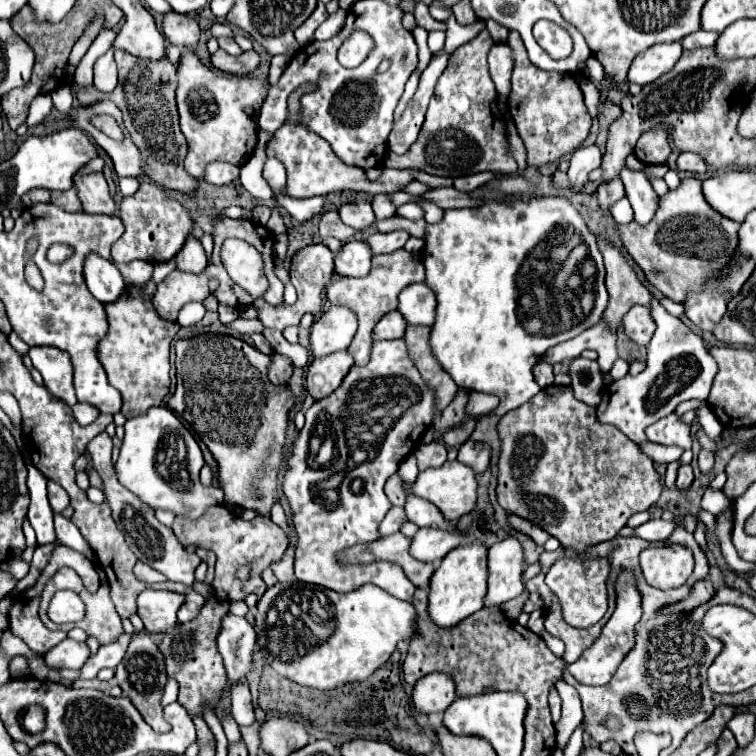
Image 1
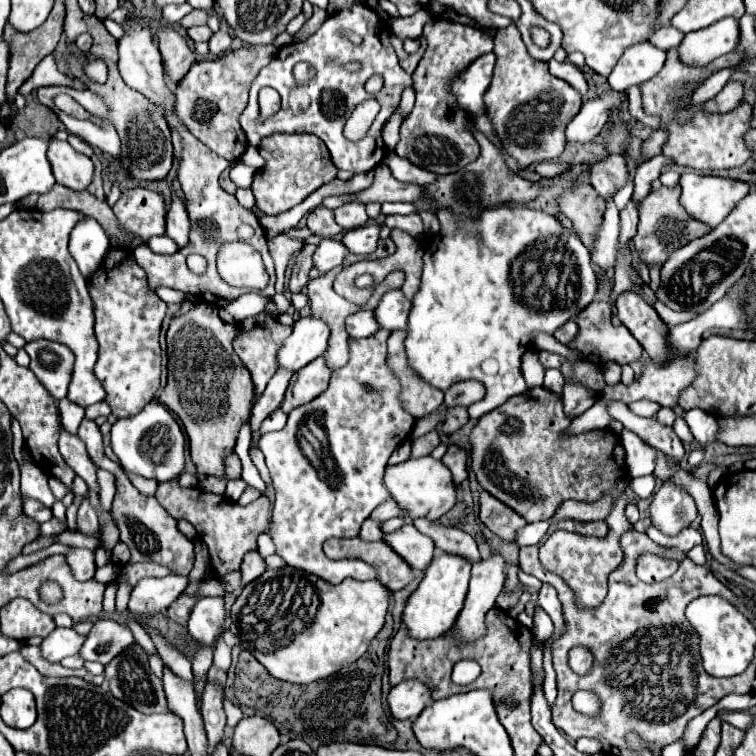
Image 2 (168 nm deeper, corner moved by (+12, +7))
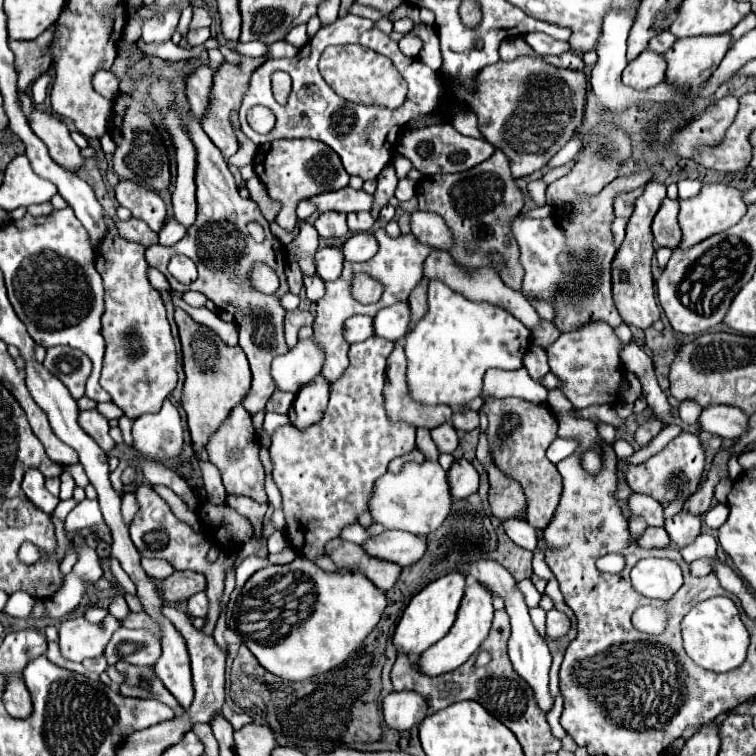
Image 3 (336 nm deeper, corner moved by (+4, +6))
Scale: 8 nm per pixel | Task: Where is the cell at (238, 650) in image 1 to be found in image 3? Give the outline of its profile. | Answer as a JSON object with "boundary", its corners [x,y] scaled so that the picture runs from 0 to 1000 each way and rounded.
{"boundary":[[[259,784],[259,787],[254,787],[254,790],[246,795],[246,808],[249,808],[254,816],[272,816],[272,811],[275,811],[272,784]]]}

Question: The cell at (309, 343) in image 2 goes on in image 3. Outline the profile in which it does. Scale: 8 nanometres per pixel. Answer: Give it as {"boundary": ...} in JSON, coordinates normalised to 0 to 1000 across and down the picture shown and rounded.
{"boundary":[[[415,448],[394,451],[389,462],[360,478],[360,501],[365,515],[394,520],[407,504],[423,496],[429,467]]]}

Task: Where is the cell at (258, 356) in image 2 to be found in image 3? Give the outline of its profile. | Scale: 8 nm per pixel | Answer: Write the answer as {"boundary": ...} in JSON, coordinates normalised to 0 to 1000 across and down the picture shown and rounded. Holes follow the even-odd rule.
{"boundary":[[[251,157],[249,179],[254,181],[254,189],[262,200],[262,224],[259,224],[259,261],[262,261],[262,290],[254,300],[249,300],[249,311],[238,316],[228,327],[217,324],[201,324],[193,329],[193,345],[196,351],[212,356],[225,380],[230,385],[265,385],[275,396],[280,396],[294,411],[302,411],[310,417],[312,430],[317,433],[317,459],[323,462],[331,491],[333,491],[333,507],[328,520],[323,522],[320,538],[336,549],[341,544],[349,544],[352,530],[362,520],[365,509],[357,499],[357,480],[362,472],[376,470],[381,464],[381,456],[376,451],[376,406],[370,401],[373,390],[381,388],[381,374],[376,364],[378,351],[378,327],[357,308],[352,290],[344,284],[341,274],[320,263],[315,258],[315,247],[310,242],[310,231],[304,229],[294,202],[286,197],[286,192],[275,184],[270,171],[259,157]],[[228,337],[246,337],[262,351],[262,369],[251,377],[235,374],[222,361],[222,348]],[[339,348],[352,348],[357,356],[365,358],[370,366],[370,380],[360,390],[349,390],[333,380],[333,372],[328,372],[328,361]]]}

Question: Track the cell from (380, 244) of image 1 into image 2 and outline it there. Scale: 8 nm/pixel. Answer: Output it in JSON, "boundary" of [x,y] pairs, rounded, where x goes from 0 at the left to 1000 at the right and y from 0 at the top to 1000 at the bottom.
{"boundary":[[[484,296],[476,302],[466,302],[455,307],[452,320],[460,325],[466,336],[492,336],[500,325],[503,304],[505,304],[503,296]]]}

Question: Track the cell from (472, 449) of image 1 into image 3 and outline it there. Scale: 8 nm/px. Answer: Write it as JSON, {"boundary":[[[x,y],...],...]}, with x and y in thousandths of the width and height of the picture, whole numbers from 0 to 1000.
{"boundary":[[[616,607],[601,610],[590,628],[598,660],[616,660],[632,649],[632,626]]]}

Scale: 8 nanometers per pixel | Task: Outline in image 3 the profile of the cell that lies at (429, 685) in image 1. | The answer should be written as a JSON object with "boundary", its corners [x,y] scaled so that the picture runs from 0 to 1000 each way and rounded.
{"boundary":[[[521,914],[505,927],[508,956],[524,967],[540,967],[566,946],[561,922],[540,914]]]}

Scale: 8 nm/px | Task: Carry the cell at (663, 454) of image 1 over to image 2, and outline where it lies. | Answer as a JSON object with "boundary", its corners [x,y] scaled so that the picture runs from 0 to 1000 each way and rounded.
{"boundary":[[[823,569],[823,590],[828,595],[828,616],[831,616],[831,627],[836,632],[841,630],[854,630],[862,627],[868,619],[868,606],[870,606],[870,595],[860,593],[847,577],[841,577],[833,569]]]}

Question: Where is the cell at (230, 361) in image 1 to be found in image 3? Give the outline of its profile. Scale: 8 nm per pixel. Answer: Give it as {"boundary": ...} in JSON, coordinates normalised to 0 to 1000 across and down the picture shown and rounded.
{"boundary":[[[233,409],[233,430],[241,451],[241,467],[243,467],[243,517],[241,517],[241,538],[249,552],[249,567],[254,575],[254,591],[259,602],[270,594],[275,586],[275,578],[288,567],[288,562],[296,560],[302,546],[310,536],[320,533],[323,517],[328,517],[328,509],[333,504],[328,475],[317,459],[299,459],[291,446],[283,446],[283,438],[278,438],[270,430],[257,427],[249,414],[241,409]]]}

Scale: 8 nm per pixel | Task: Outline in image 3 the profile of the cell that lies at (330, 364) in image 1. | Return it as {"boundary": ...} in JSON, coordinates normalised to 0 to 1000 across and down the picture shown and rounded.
{"boundary":[[[423,496],[394,517],[384,541],[384,560],[392,567],[405,567],[410,562],[418,562],[429,552],[434,536],[434,512],[437,512],[434,504],[429,504],[429,499]]]}

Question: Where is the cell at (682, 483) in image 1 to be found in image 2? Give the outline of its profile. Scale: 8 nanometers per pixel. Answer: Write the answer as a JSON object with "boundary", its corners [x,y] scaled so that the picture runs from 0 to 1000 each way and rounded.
{"boundary":[[[881,632],[873,648],[865,653],[860,667],[860,685],[878,706],[892,709],[899,698],[913,696],[923,683],[923,672],[918,659],[889,632]]]}

